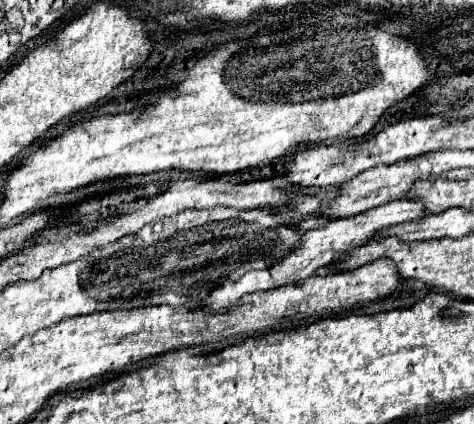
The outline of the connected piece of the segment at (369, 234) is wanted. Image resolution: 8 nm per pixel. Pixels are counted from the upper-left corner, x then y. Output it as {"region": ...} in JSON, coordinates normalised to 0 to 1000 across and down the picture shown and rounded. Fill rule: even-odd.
{"region":[[[846,467],[846,472],[829,472],[821,481],[804,481],[795,491],[783,491],[774,500],[762,500],[753,509],[741,509],[741,514],[728,514],[728,519],[703,519],[690,538],[673,538],[673,542],[648,542],[635,561],[635,575],[631,585],[610,599],[597,618],[572,627],[572,632],[559,632],[559,637],[534,637],[534,642],[521,642],[513,656],[504,656],[500,665],[479,665],[470,670],[466,679],[454,679],[428,712],[420,712],[420,722],[432,722],[437,726],[479,726],[487,717],[496,717],[513,693],[530,693],[530,689],[542,689],[542,684],[568,684],[568,679],[589,679],[589,675],[601,675],[601,670],[618,670],[627,660],[643,660],[660,646],[690,646],[694,637],[694,623],[703,618],[703,594],[724,594],[724,590],[749,590],[757,585],[762,575],[778,571],[795,547],[812,542],[812,538],[825,538],[829,528],[846,528],[846,524],[863,524],[863,519],[884,519],[892,514],[901,500],[897,500],[897,486],[892,486],[892,472],[863,472],[863,467]]]}

